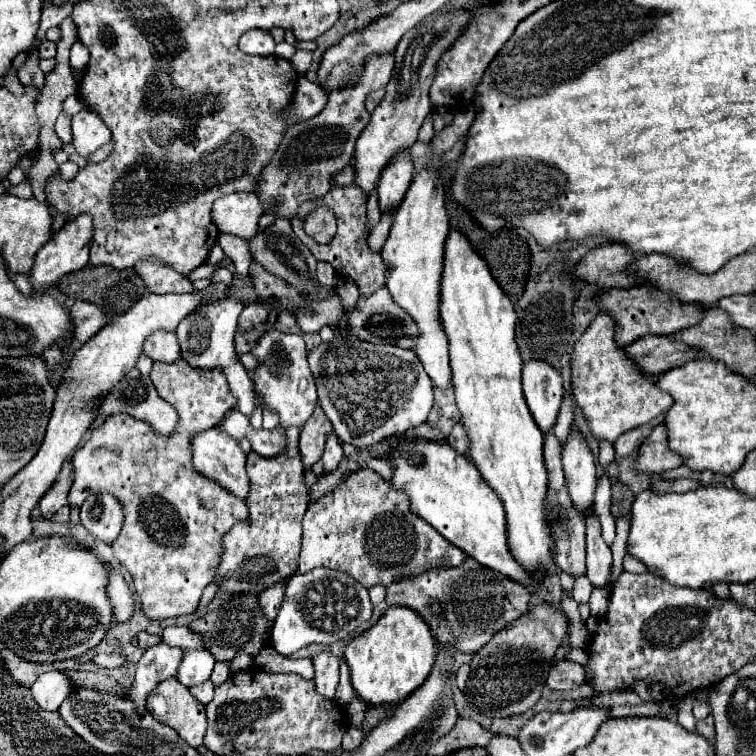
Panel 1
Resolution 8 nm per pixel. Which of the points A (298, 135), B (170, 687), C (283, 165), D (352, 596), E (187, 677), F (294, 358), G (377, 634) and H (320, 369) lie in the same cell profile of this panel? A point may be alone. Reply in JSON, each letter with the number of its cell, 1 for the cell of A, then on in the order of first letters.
{"A":1,"B":2,"C":1,"D":3,"E":4,"F":5,"G":6,"H":7}

